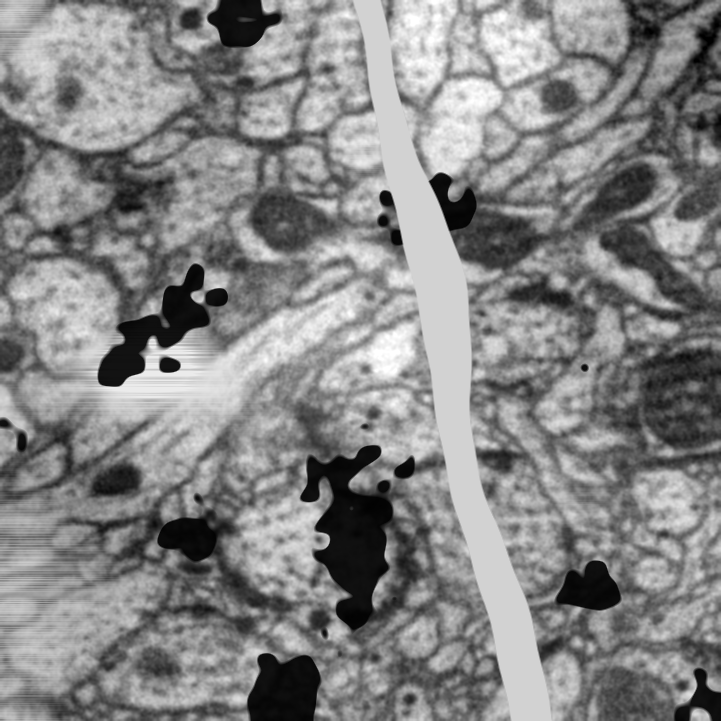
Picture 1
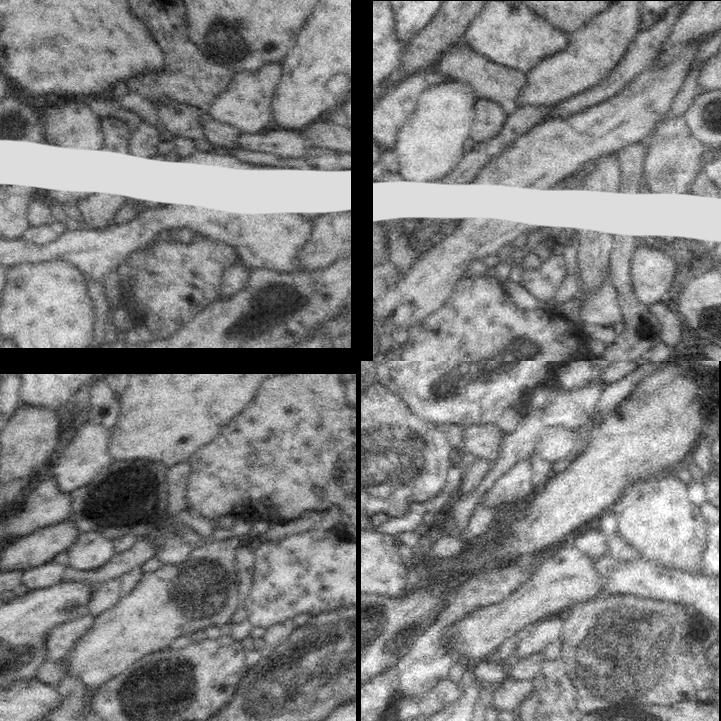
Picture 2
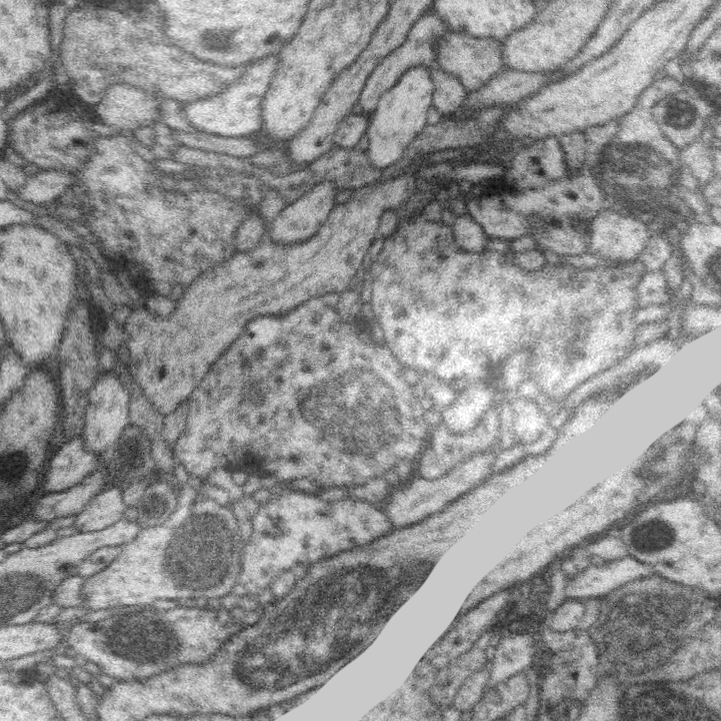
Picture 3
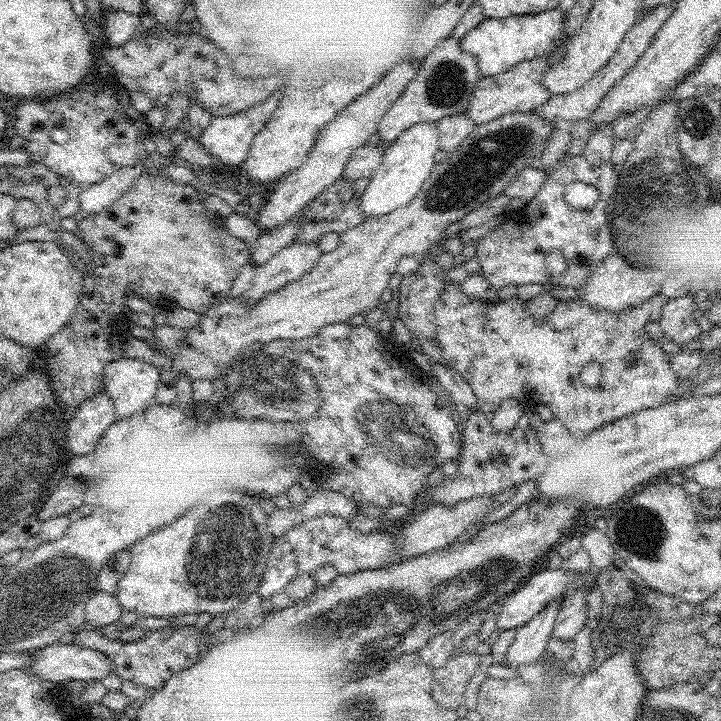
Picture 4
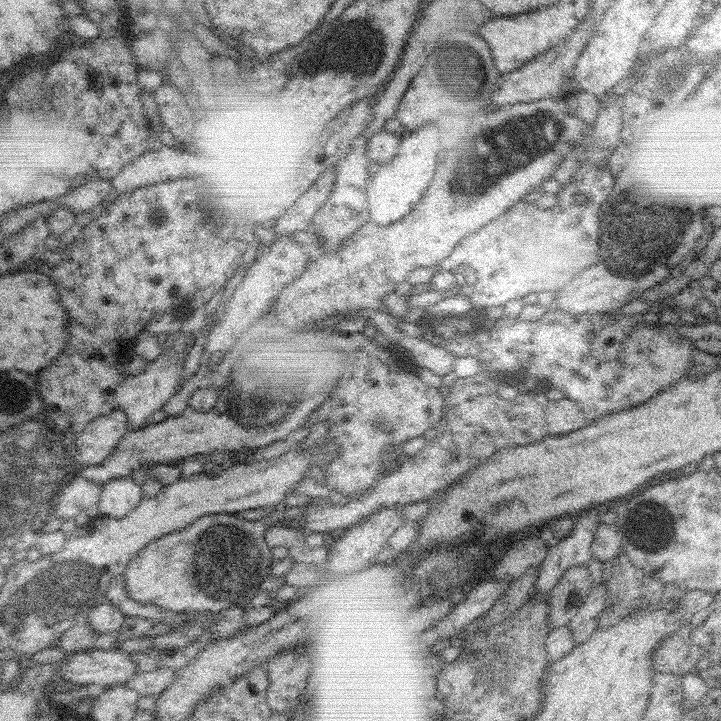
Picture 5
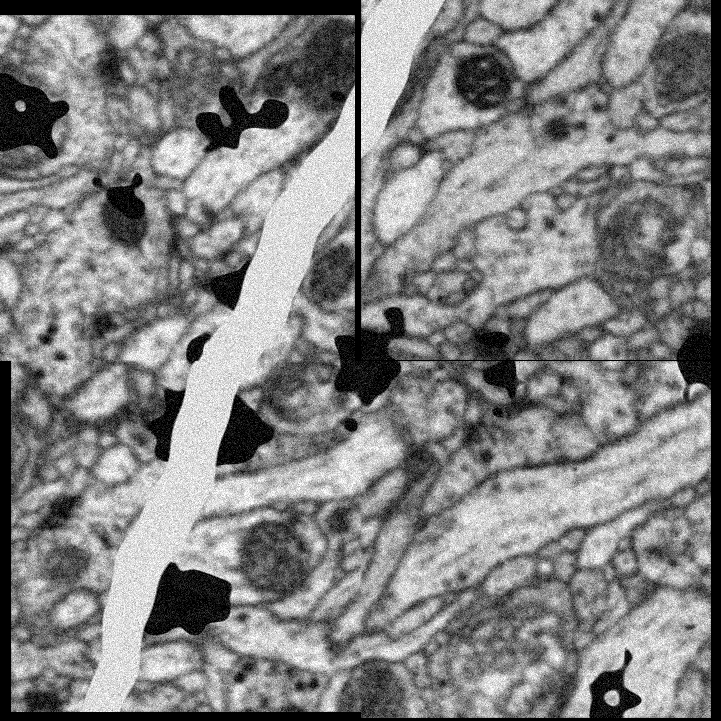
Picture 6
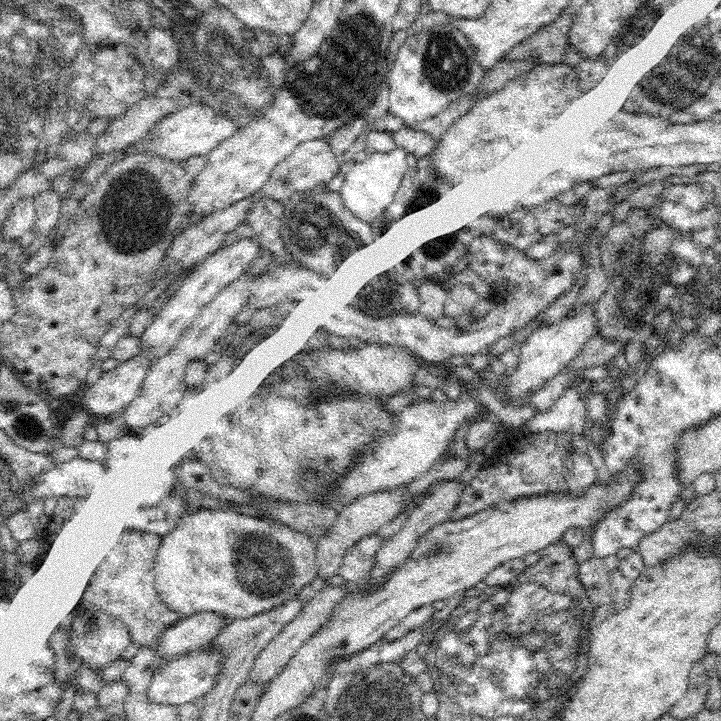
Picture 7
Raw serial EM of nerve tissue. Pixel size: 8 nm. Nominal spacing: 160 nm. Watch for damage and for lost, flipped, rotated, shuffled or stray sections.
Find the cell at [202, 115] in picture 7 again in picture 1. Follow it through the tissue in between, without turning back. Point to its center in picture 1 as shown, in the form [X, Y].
[264, 117]

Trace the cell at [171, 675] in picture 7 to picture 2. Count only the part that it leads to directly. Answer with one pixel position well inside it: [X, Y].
[25, 704]

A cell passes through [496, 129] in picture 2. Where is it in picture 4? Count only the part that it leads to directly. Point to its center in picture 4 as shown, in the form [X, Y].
[454, 130]

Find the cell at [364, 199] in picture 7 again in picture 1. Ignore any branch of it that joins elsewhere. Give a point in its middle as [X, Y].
[454, 125]

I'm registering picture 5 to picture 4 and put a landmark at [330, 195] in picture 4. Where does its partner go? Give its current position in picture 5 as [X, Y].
[339, 182]

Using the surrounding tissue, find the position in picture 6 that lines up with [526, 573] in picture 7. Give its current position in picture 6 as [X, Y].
[523, 570]

